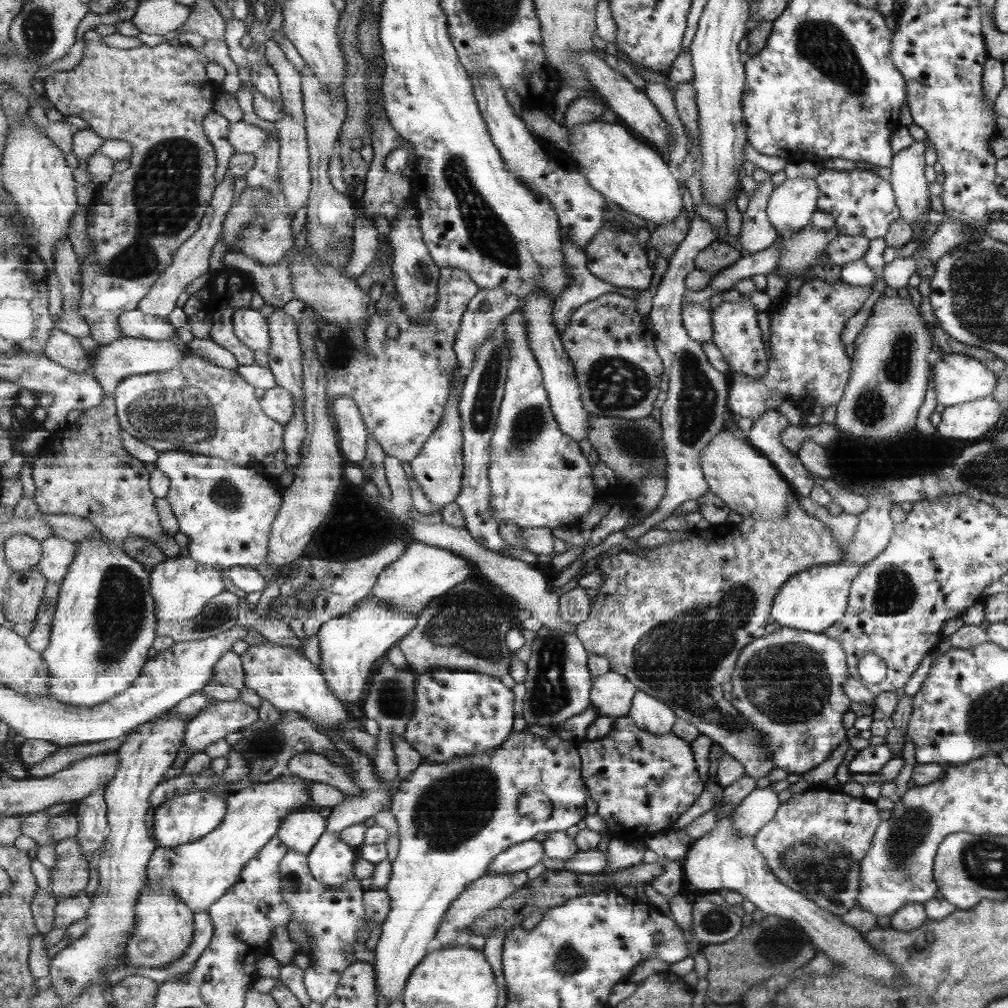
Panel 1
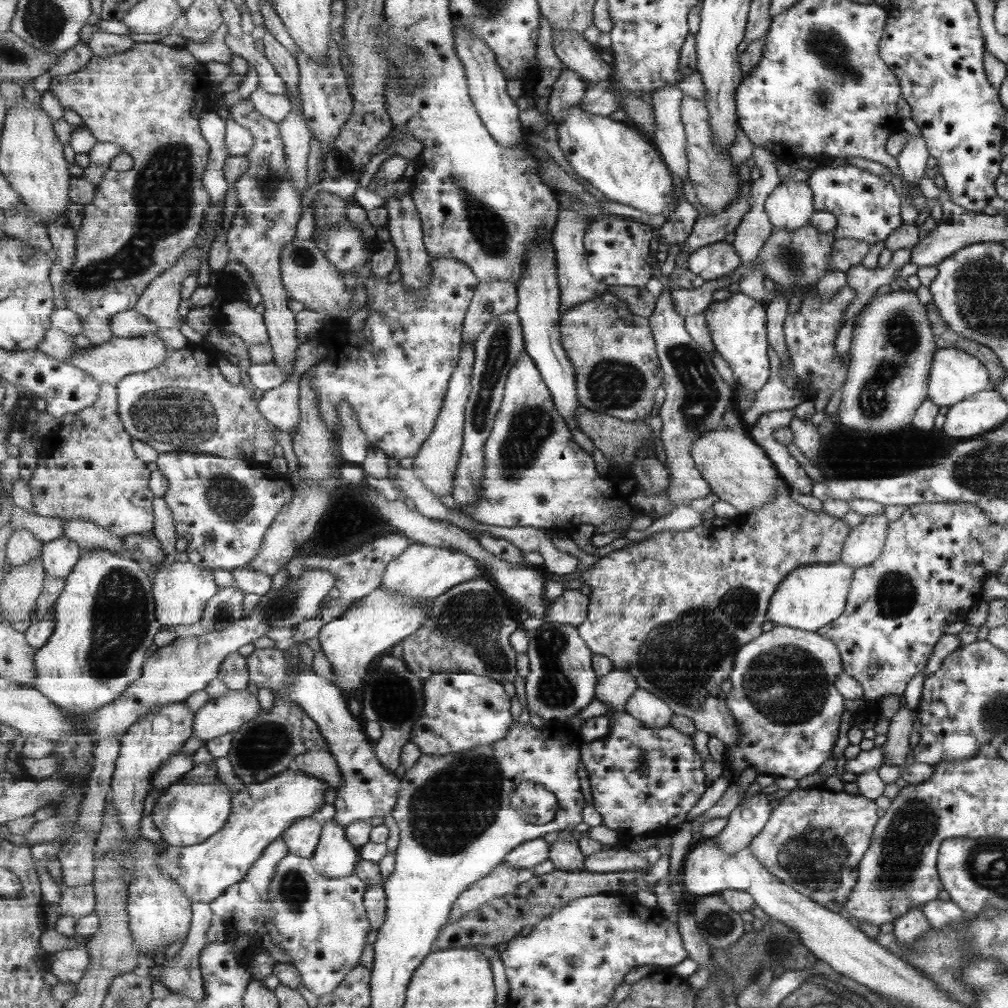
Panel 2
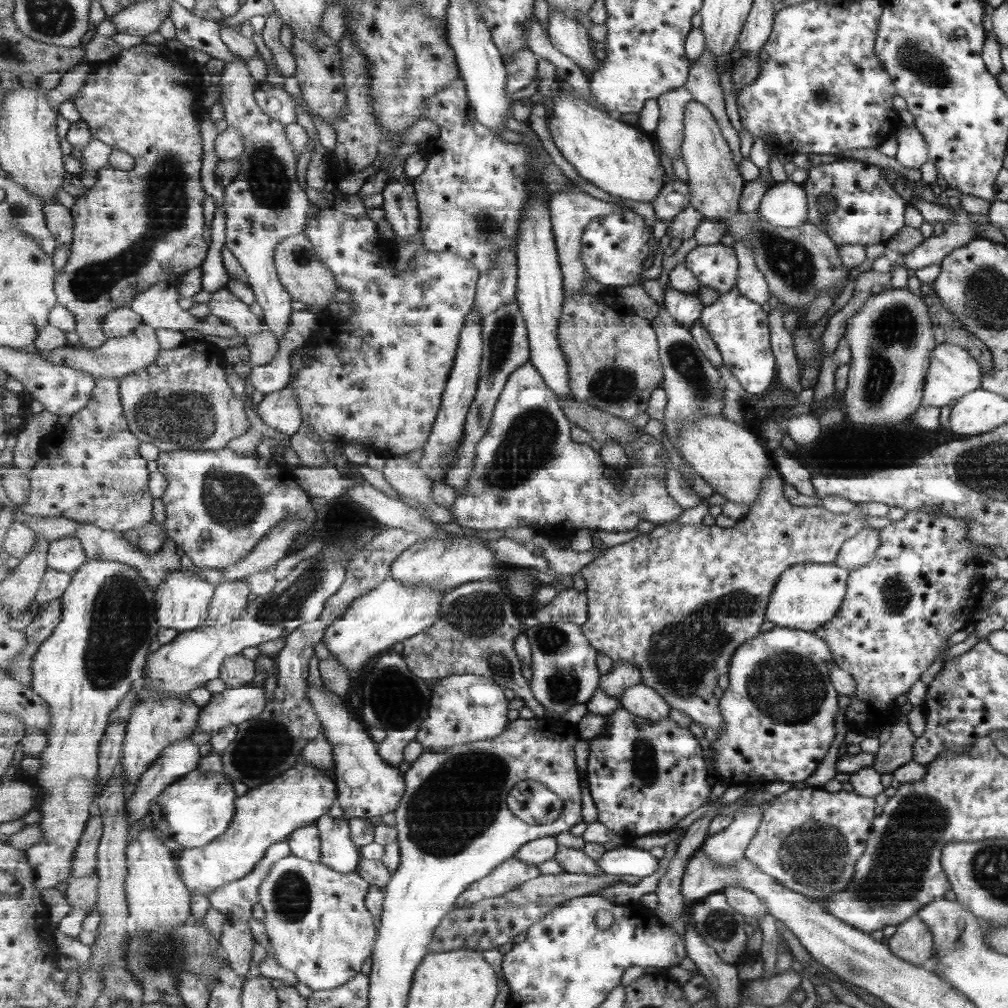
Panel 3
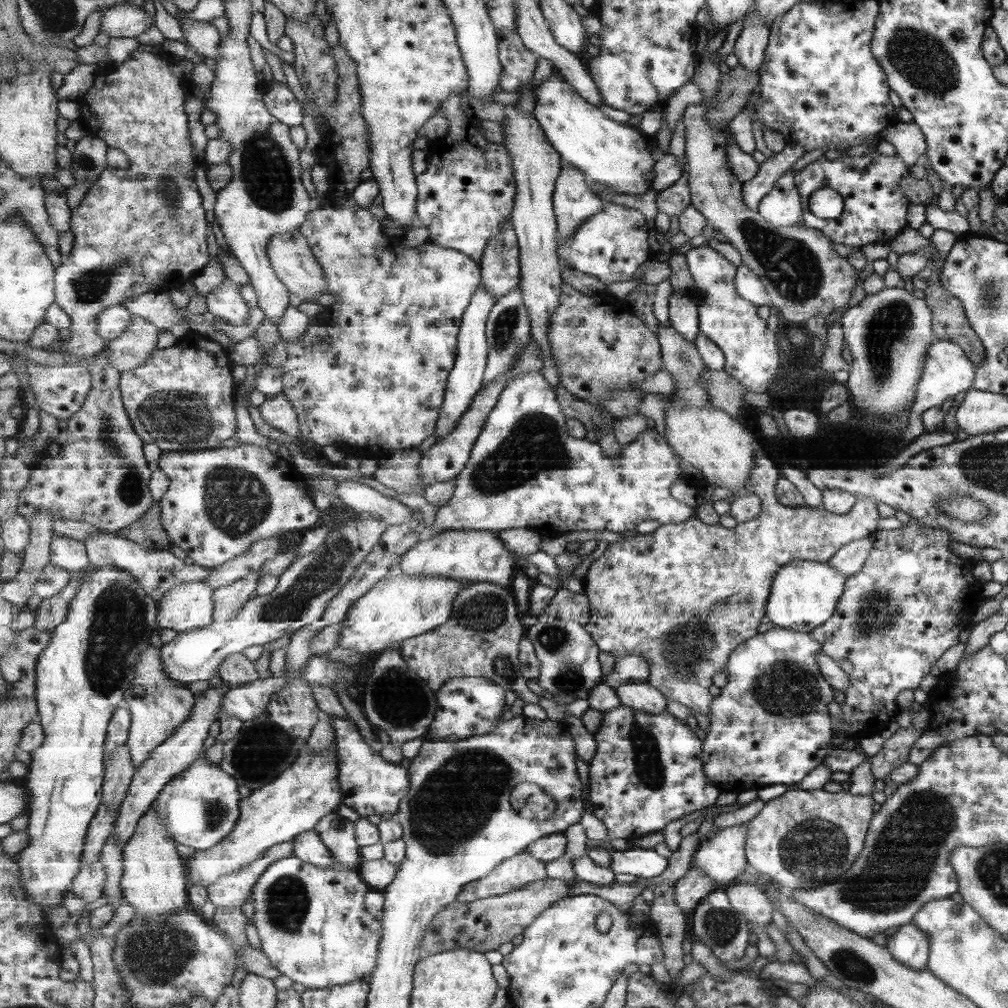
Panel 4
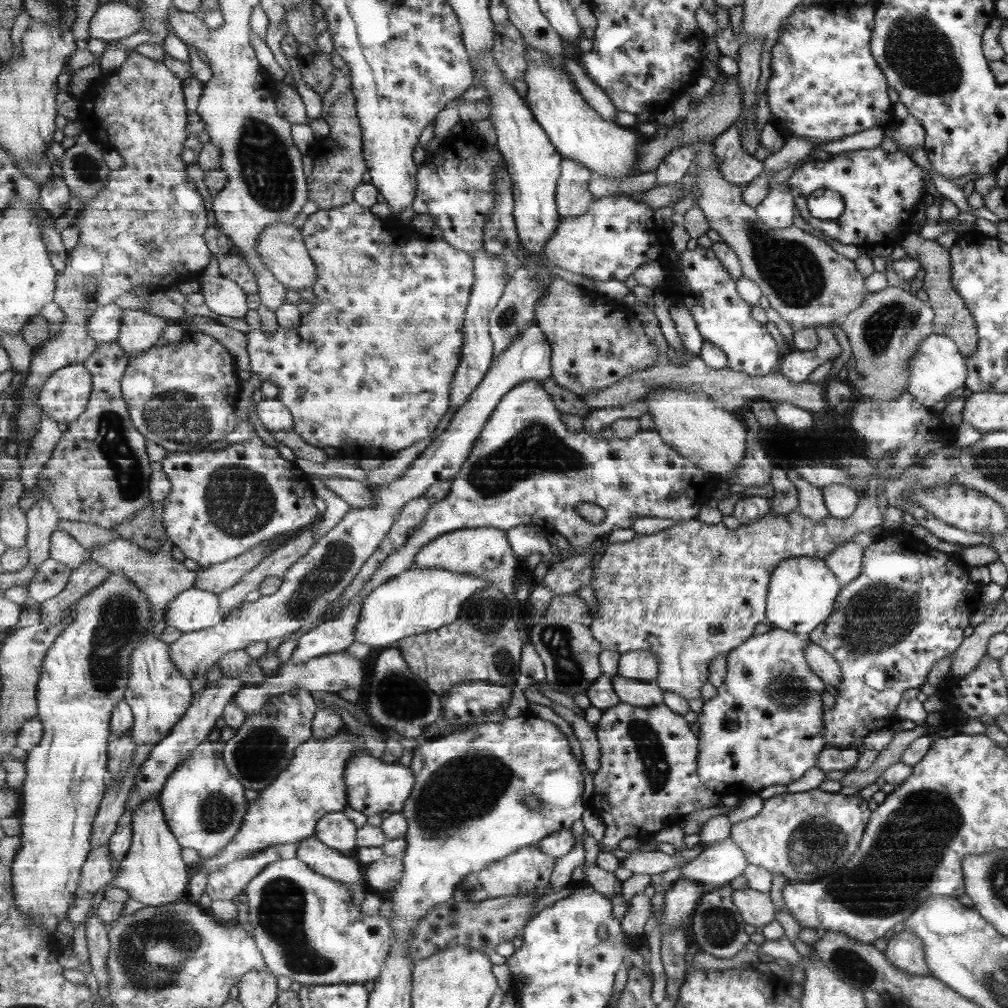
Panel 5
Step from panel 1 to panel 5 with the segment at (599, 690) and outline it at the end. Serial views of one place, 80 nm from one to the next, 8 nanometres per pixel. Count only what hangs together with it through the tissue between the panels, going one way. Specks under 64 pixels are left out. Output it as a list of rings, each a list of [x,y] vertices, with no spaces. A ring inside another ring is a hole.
[[[637,650],[621,655],[619,676],[627,676],[633,680],[655,682],[659,676],[658,657],[652,650]]]

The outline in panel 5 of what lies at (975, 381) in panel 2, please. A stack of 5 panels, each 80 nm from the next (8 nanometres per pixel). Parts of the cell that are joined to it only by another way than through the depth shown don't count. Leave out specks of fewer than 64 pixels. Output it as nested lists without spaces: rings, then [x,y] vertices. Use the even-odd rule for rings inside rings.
[[[932,333],[919,346],[909,363],[907,392],[914,399],[929,410],[953,390],[961,388],[966,382],[966,359],[958,352],[957,346],[949,337],[938,336]]]

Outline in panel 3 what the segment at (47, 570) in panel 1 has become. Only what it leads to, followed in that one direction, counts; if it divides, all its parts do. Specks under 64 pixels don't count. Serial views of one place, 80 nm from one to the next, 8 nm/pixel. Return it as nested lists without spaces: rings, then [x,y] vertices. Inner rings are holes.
[[[77,537],[60,538],[50,544],[48,564],[51,569],[73,575],[85,562],[89,562],[88,554]]]

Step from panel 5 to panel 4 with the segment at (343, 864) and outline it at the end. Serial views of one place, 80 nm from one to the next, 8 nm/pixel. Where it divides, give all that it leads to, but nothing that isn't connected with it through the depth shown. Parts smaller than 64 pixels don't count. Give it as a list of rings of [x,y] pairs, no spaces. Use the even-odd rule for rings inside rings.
[[[315,829],[311,832],[303,832],[292,843],[294,844],[294,854],[301,860],[323,868],[343,869],[343,866],[334,860],[334,856]]]

